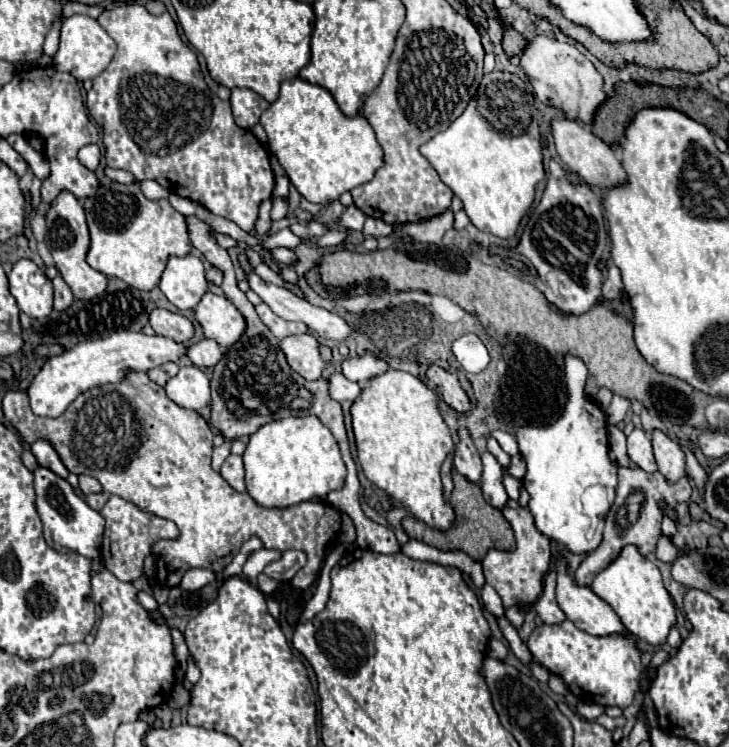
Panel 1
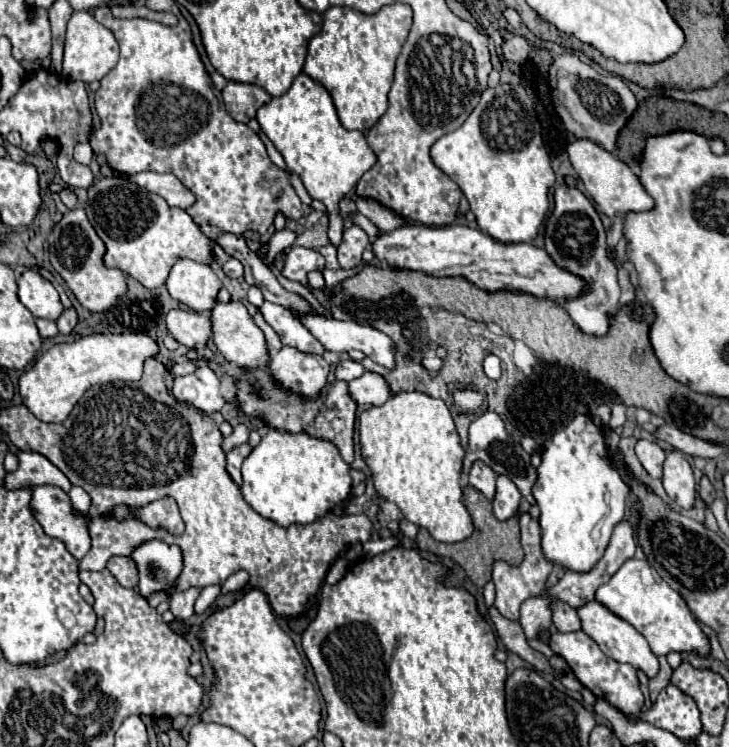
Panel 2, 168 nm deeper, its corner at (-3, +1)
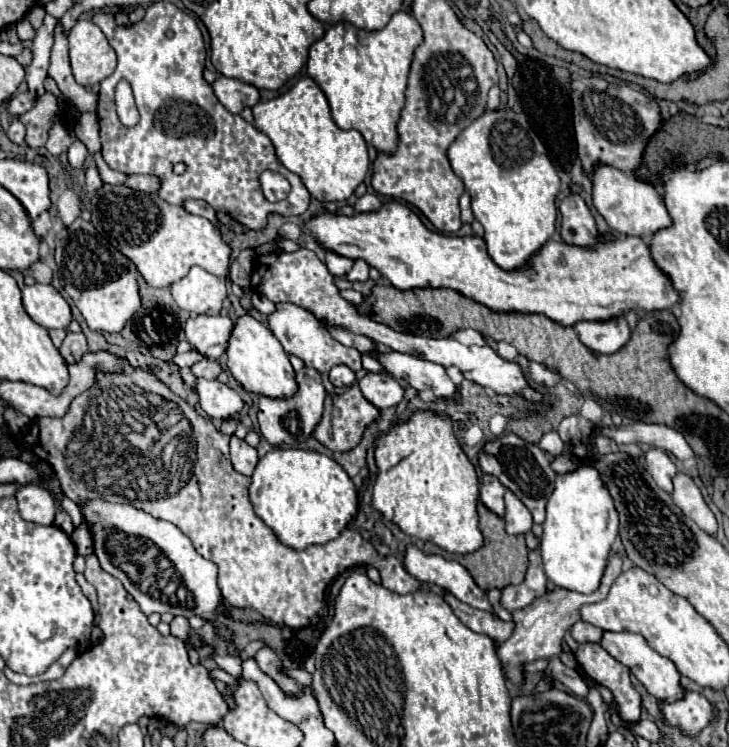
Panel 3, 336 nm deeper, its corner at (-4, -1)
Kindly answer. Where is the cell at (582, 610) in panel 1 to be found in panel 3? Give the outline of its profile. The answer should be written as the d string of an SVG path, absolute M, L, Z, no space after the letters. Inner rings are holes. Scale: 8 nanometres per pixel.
M606 631L604 637L602 637L602 647L604 647L614 659L618 659L622 665L630 667L630 671L636 675L636 679L638 679L638 681L646 687L646 691L648 691L650 695L654 695L656 699L674 703L674 701L678 701L678 699L684 697L684 687L682 687L682 683L680 683L680 673L678 673L676 665L674 665L670 659L658 655L654 649L650 649L642 635L628 633L628 631L622 631L622 633Z

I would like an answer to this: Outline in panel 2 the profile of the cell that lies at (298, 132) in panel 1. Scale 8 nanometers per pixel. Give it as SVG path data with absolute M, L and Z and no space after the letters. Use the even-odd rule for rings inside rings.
M305 73L295 77L285 95L273 97L267 105L263 105L257 111L257 121L261 131L283 155L287 167L301 177L307 193L325 203L327 209L337 207L339 201L357 185L363 173L377 163L373 149L369 149L365 141L365 133L347 131L337 117L329 91Z

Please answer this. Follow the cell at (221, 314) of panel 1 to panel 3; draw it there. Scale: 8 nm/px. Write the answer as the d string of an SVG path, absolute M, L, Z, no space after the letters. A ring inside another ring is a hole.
M244 315L236 321L236 327L230 337L230 345L226 351L226 365L232 371L234 379L250 393L272 397L272 399L290 399L298 391L296 373L290 365L290 359L284 351L284 347L278 343L274 333L260 321L256 321L250 315Z

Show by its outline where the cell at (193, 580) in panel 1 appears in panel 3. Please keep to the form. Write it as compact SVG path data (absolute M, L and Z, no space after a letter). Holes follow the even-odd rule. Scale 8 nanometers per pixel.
M174 617L174 621L170 623L170 633L182 641L188 639L188 633L190 633L190 627L188 627L188 621L184 617Z

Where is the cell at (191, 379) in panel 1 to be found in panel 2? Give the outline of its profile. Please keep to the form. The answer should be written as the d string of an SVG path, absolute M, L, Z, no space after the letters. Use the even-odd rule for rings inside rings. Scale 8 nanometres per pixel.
M207 365L197 367L185 377L175 377L173 395L177 401L193 405L207 415L219 411L225 405L219 389L219 379Z

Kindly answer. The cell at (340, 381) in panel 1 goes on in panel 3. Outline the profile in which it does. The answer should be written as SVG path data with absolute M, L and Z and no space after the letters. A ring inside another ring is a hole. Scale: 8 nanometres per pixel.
M366 373L360 381L360 391L362 395L376 405L378 409L388 409L396 407L404 399L404 389L400 383L388 375L388 373Z

